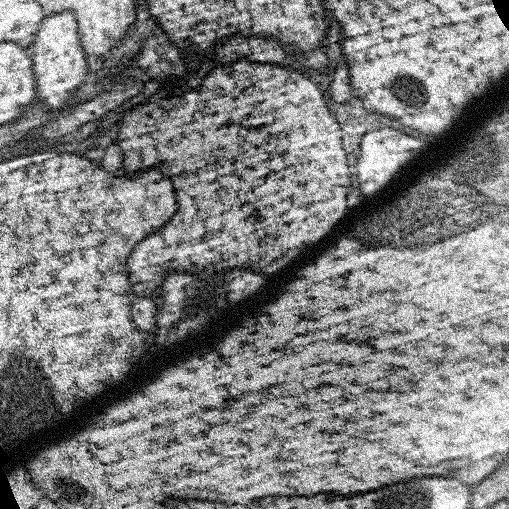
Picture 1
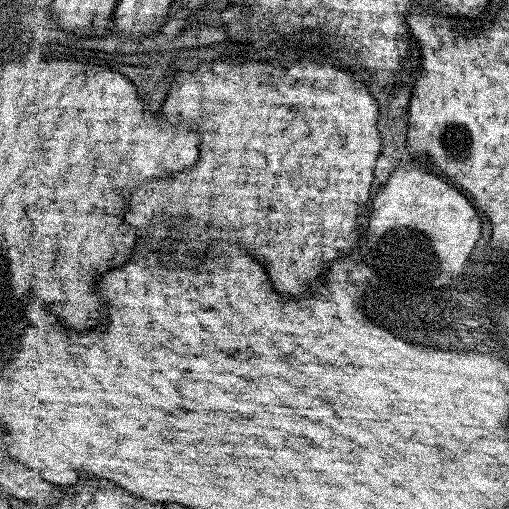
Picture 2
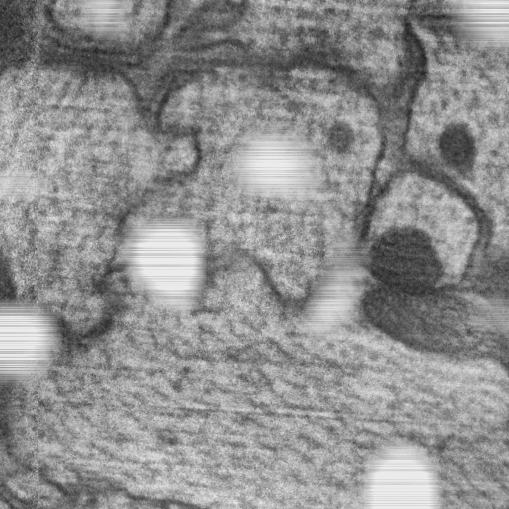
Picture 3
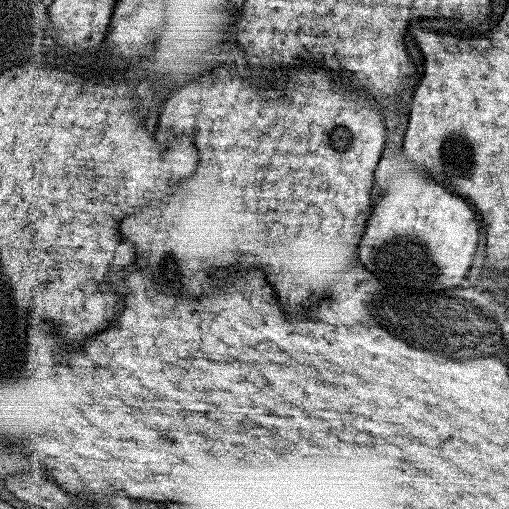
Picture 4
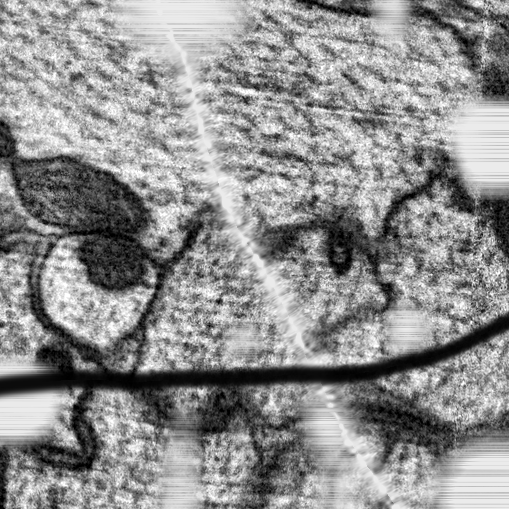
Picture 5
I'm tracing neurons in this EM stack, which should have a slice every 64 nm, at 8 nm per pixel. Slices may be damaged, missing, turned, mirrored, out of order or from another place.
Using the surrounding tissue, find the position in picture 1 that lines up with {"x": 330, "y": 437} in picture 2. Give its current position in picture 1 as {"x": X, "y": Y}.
{"x": 384, "y": 375}

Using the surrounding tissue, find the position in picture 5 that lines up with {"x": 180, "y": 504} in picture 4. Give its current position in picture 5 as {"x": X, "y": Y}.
{"x": 340, "y": 10}

